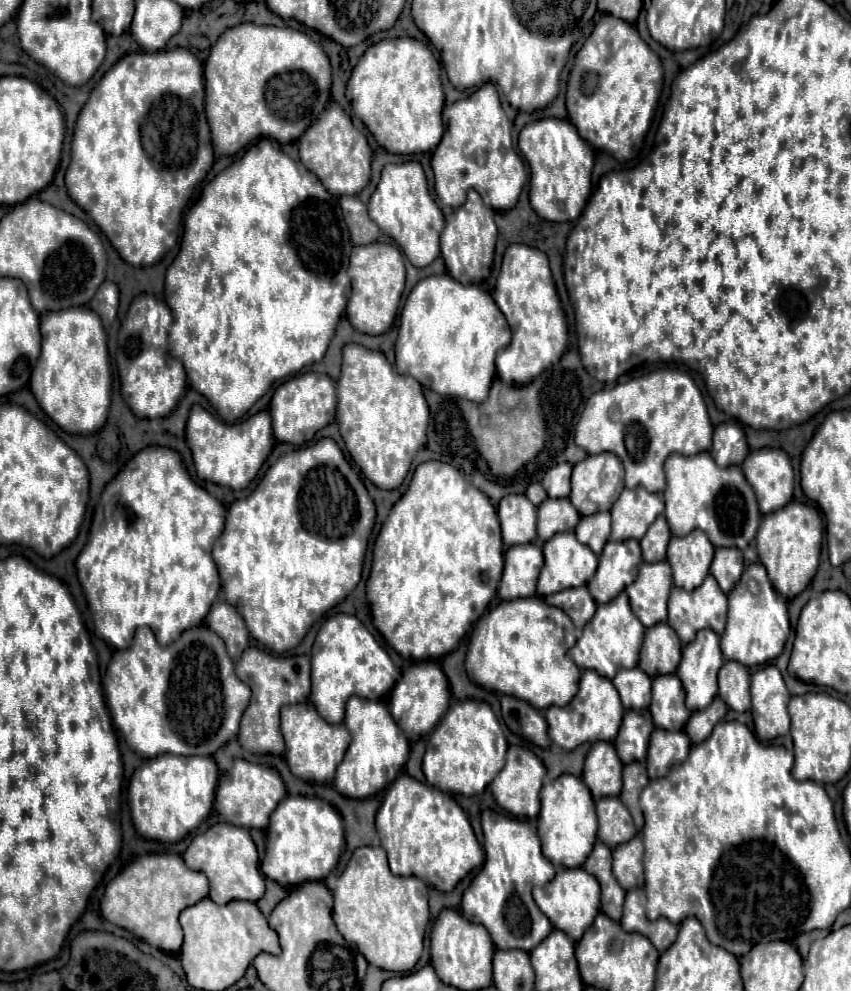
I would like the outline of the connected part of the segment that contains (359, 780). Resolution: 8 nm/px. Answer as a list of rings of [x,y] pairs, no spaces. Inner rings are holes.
[[[351,696],[345,708],[345,726],[351,732],[351,746],[345,752],[343,762],[337,768],[333,786],[347,798],[369,798],[391,784],[403,770],[409,756],[409,742],[399,730],[383,702]]]

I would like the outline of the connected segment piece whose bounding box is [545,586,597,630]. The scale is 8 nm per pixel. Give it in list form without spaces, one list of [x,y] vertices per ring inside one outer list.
[[[583,586],[583,588],[567,588],[563,592],[555,592],[551,596],[545,596],[547,604],[567,612],[567,616],[573,620],[575,628],[581,630],[587,620],[591,620],[591,616],[595,614],[595,600],[591,598],[589,590]]]

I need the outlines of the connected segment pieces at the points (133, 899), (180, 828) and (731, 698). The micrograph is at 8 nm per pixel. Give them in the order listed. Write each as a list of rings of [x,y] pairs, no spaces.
[[[147,854],[137,858],[107,884],[99,906],[103,918],[115,926],[133,932],[137,938],[155,948],[165,952],[179,952],[183,944],[179,912],[203,900],[207,892],[207,876],[187,868],[179,854]]]
[[[171,756],[147,760],[139,766],[129,782],[127,800],[135,830],[159,842],[179,842],[193,832],[211,812],[215,786],[217,786],[217,764],[211,756]]]
[[[725,662],[719,670],[719,698],[735,712],[745,712],[751,706],[749,670],[739,662]]]

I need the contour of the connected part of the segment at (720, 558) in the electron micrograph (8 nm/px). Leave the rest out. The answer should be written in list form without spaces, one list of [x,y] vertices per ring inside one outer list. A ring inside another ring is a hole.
[[[717,548],[715,560],[711,564],[711,574],[715,576],[719,588],[723,592],[729,592],[735,582],[741,578],[741,572],[745,570],[745,556],[737,548]]]

